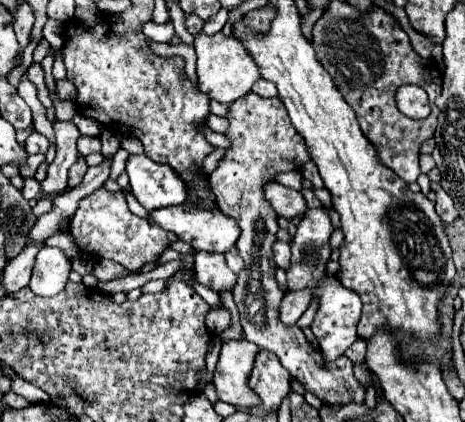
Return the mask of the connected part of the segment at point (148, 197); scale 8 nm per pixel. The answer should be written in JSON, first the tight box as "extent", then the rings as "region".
{"extent":[126,154,188,210],"region":[[[146,154],[128,158],[126,172],[136,200],[146,210],[178,206],[188,200],[188,186],[184,186],[184,180],[176,170],[166,164],[152,162]]]}

